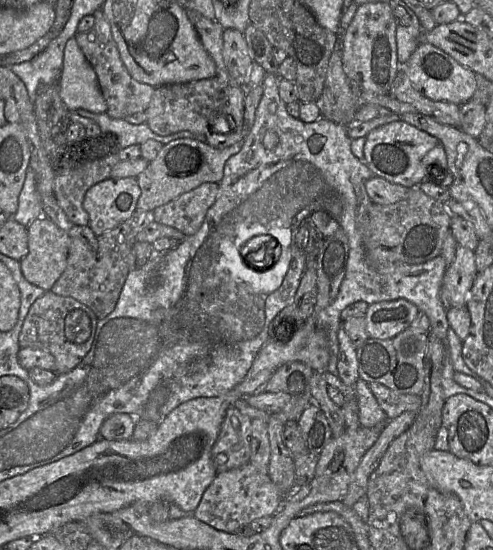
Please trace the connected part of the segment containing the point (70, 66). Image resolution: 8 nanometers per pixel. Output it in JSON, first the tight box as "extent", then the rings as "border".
{"extent":[59,37,107,114],"border":[[[75,37],[68,39],[64,48],[59,94],[70,111],[82,108],[100,114],[107,110],[96,73]]]}

